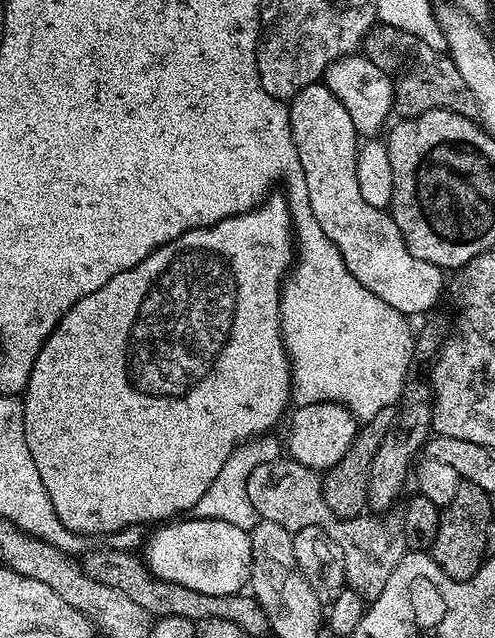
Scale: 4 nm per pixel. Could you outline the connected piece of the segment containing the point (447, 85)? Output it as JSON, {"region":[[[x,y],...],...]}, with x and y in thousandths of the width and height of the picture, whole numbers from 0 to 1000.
{"region":[[[762,38],[737,56],[731,83],[762,107],[772,107],[788,125],[796,172],[802,172],[808,185],[834,185],[871,172],[907,172],[952,187],[964,183],[966,161],[947,133],[933,125],[917,94],[897,78],[869,75],[861,63],[844,63],[844,56],[828,56],[828,50]]]}

